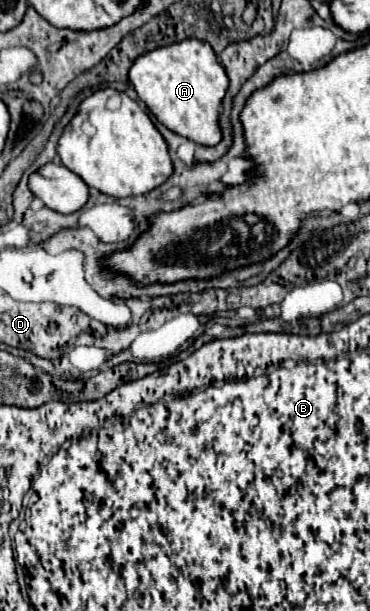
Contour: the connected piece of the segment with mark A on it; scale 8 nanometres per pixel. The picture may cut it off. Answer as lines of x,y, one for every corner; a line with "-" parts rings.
183,39
143,53
129,69
129,83
135,87
143,105
167,129
199,145
219,143
221,131
217,119
229,79
225,79
225,69
217,63
217,55
209,43
199,39

